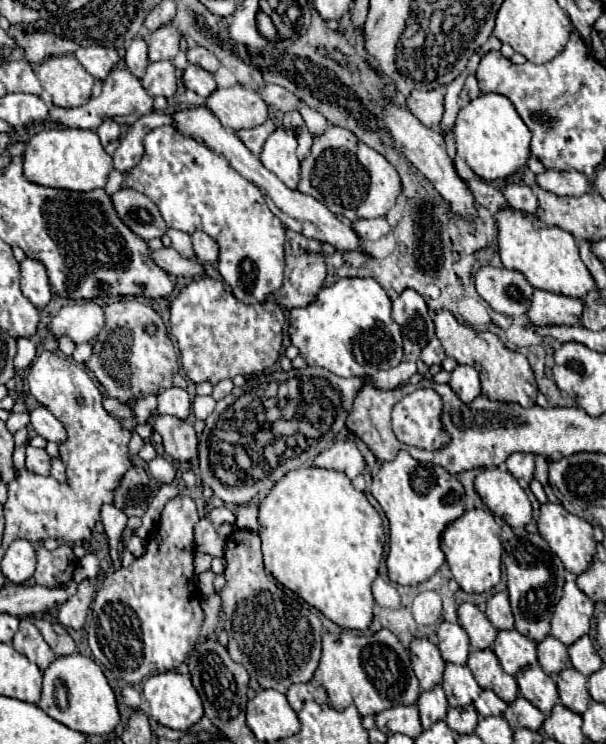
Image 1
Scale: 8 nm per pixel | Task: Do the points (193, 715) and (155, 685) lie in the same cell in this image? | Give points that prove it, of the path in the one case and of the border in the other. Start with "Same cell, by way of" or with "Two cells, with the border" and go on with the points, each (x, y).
Same cell, by way of (197, 705), (165, 680)

